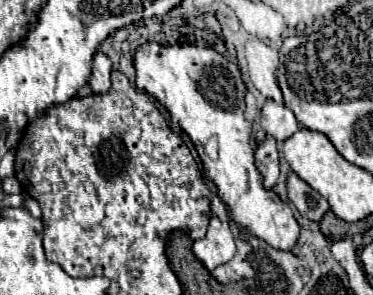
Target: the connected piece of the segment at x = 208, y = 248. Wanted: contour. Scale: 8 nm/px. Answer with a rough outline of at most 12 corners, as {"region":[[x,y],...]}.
{"region":[[213,216],[193,252],[209,272],[235,256],[229,226]]}

